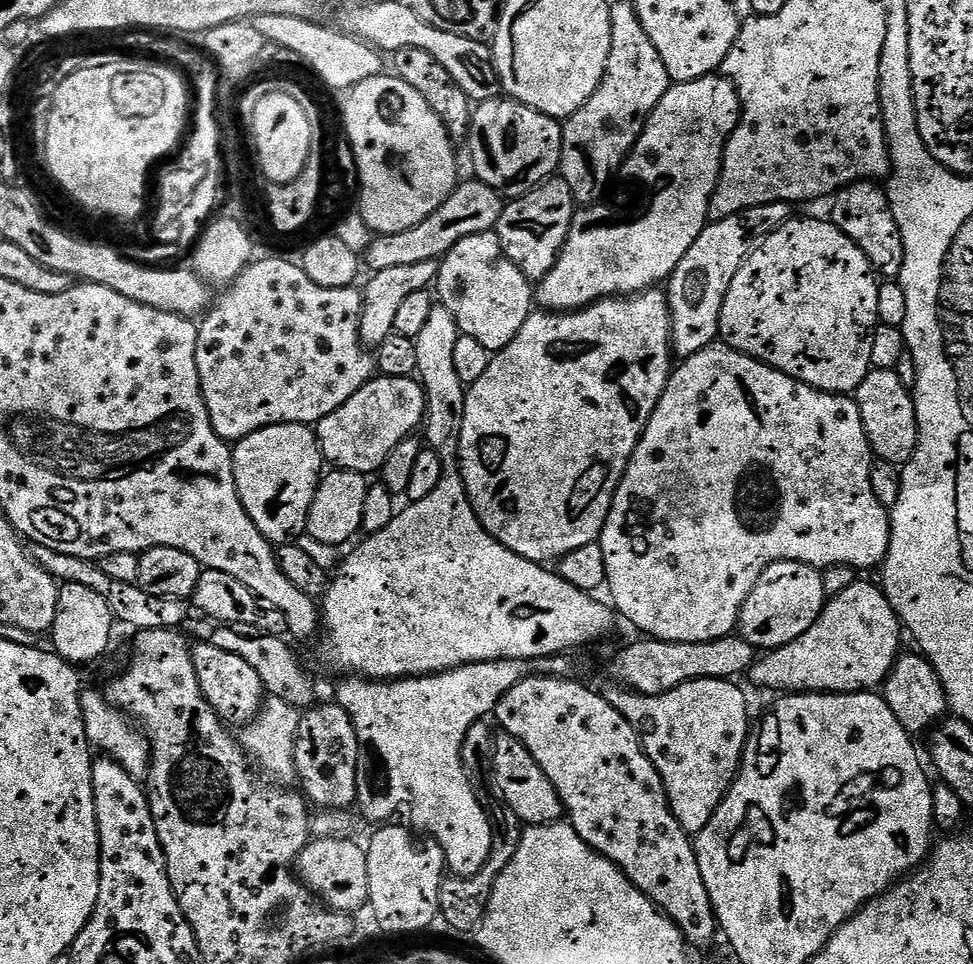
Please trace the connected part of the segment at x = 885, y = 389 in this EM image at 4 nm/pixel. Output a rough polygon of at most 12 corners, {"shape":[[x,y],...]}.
{"shape":[[869,371],[854,399],[873,453],[916,449],[916,401],[896,371]]}

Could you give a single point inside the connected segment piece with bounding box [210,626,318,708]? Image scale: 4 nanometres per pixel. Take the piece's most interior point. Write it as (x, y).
(282, 674)

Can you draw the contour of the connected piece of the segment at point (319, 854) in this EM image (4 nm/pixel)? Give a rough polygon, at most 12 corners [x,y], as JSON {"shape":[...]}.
{"shape":[[316,836],[295,867],[334,912],[367,905],[363,843]]}

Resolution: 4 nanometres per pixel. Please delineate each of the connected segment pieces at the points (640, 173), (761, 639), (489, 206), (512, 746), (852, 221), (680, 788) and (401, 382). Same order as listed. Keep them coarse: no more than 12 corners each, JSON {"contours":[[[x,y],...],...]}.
{"contours":[[[673,83],[622,176],[645,208],[581,207],[535,303],[663,285],[709,223],[738,90]],[[771,564],[738,635],[771,650],[806,634],[826,603],[821,569]],[[477,178],[398,234],[373,235],[369,273],[439,261],[495,229],[506,200]],[[513,736],[495,737],[490,769],[521,825],[565,819],[558,790]],[[857,180],[831,197],[830,219],[872,271],[899,277],[902,234],[888,193]],[[732,680],[657,696],[612,686],[689,834],[740,772],[748,700]],[[377,375],[314,431],[329,465],[379,473],[424,423],[419,379]]]}

